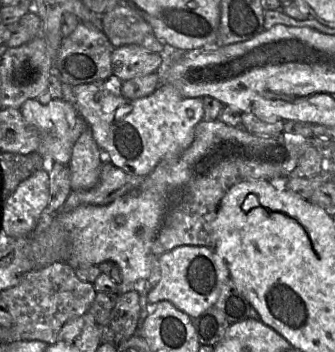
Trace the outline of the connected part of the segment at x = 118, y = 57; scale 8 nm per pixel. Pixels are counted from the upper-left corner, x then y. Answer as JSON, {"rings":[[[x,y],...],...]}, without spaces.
{"rings":[[[138,45],[122,46],[112,53],[113,75],[121,81],[157,72],[163,63],[160,53]]]}

